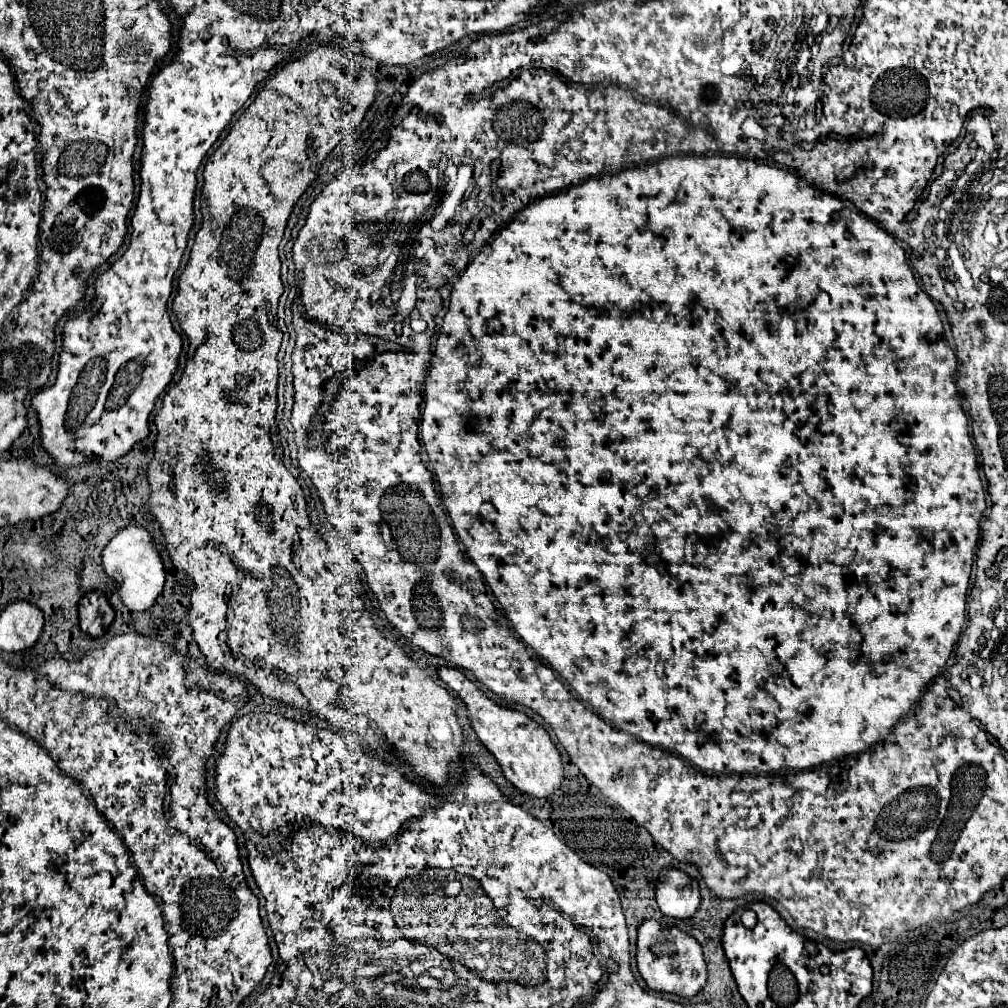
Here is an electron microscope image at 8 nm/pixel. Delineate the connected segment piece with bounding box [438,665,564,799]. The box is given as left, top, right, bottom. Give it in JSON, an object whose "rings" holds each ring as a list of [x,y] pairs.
{"rings":[[[442,665],[438,667],[438,677],[464,701],[472,729],[476,731],[484,747],[496,757],[504,771],[504,777],[512,785],[536,799],[548,799],[562,785],[562,759],[544,727],[532,721],[526,713],[518,709],[506,709],[496,701],[488,699],[488,695],[482,693],[460,669]]]}

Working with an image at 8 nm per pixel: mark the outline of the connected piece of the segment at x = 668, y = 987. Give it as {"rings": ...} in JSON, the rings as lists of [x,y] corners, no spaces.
{"rings":[[[642,921],[638,925],[638,971],[642,973],[646,985],[652,991],[674,993],[680,997],[694,997],[706,985],[706,963],[702,957],[700,943],[676,929],[676,927],[662,927],[658,921]]]}

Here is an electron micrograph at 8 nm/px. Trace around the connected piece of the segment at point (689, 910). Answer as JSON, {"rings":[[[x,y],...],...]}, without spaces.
{"rings":[[[670,869],[656,889],[656,903],[668,917],[688,919],[700,905],[698,881],[684,871]]]}

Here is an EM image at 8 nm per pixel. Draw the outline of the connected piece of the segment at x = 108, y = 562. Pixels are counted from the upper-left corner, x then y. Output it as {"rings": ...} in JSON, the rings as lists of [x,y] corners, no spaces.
{"rings":[[[124,527],[102,551],[102,563],[108,577],[114,577],[120,589],[120,599],[130,611],[146,611],[154,605],[154,599],[164,587],[164,565],[160,553],[154,547],[152,535],[146,527]]]}

